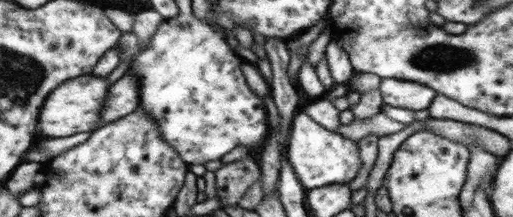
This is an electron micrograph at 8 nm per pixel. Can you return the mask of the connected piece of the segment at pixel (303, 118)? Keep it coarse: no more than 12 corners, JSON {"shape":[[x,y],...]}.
{"shape":[[296,113],[286,157],[307,190],[347,185],[357,141]]}

